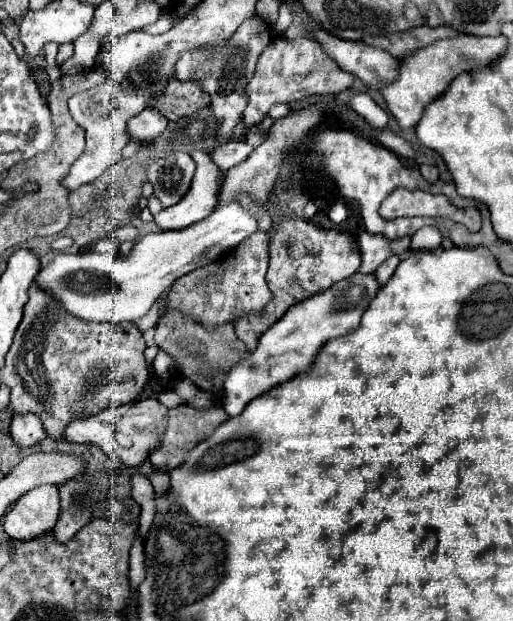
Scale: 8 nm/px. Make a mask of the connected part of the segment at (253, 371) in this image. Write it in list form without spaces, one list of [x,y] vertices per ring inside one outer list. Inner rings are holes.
[[[355,272],[351,278],[345,278],[337,284],[333,284],[329,290],[325,290],[313,298],[307,298],[305,302],[299,302],[297,306],[291,306],[287,310],[287,314],[279,322],[275,322],[263,334],[263,338],[259,338],[257,350],[247,354],[245,362],[237,364],[225,376],[225,398],[223,398],[225,412],[229,416],[239,416],[253,398],[265,394],[273,386],[279,386],[279,384],[295,378],[297,374],[307,372],[311,368],[319,348],[325,342],[339,338],[339,336],[347,336],[359,326],[359,320],[361,320],[367,304],[375,298],[377,292],[379,292],[379,282],[377,282],[375,274]],[[353,286],[363,288],[363,296],[357,298],[355,304],[347,302],[347,292]]]

